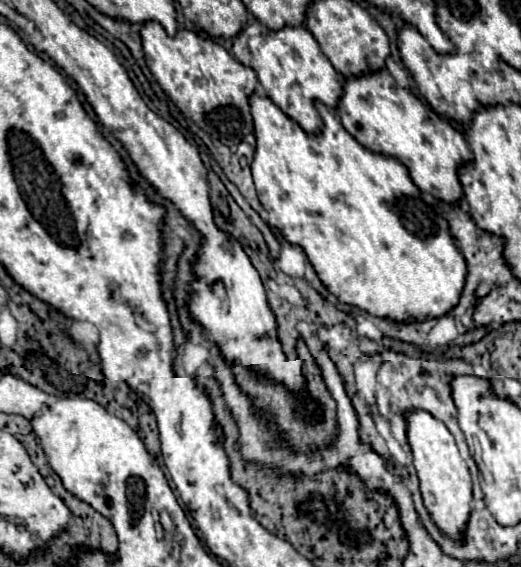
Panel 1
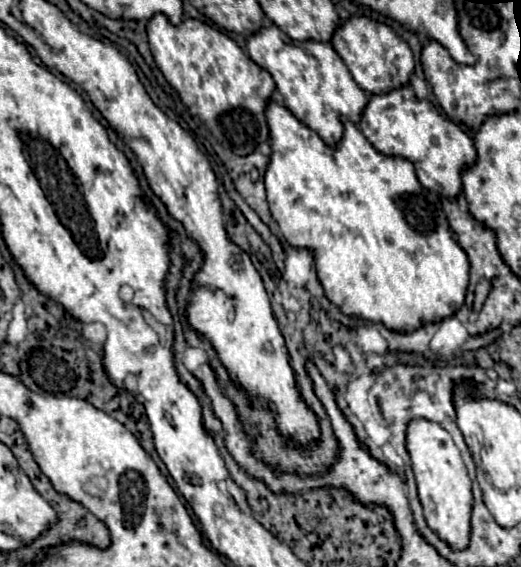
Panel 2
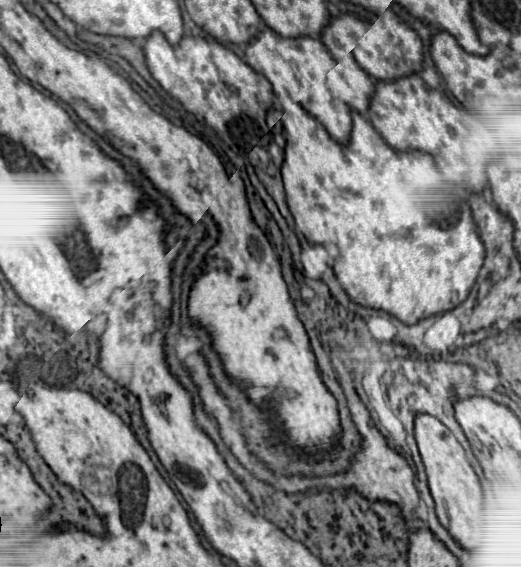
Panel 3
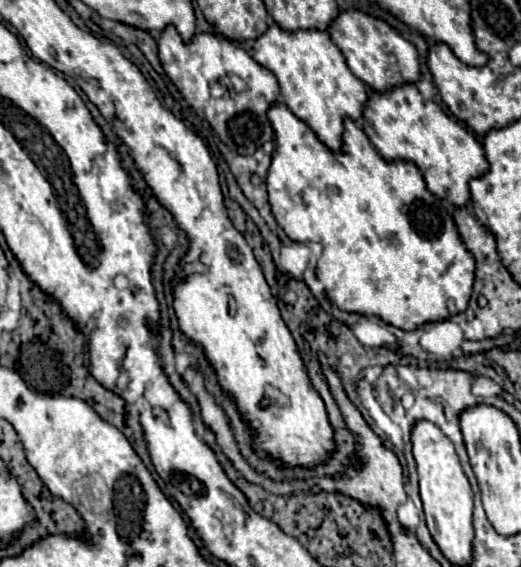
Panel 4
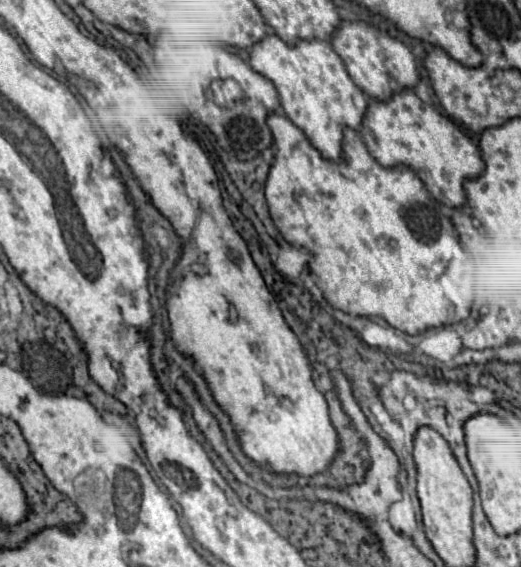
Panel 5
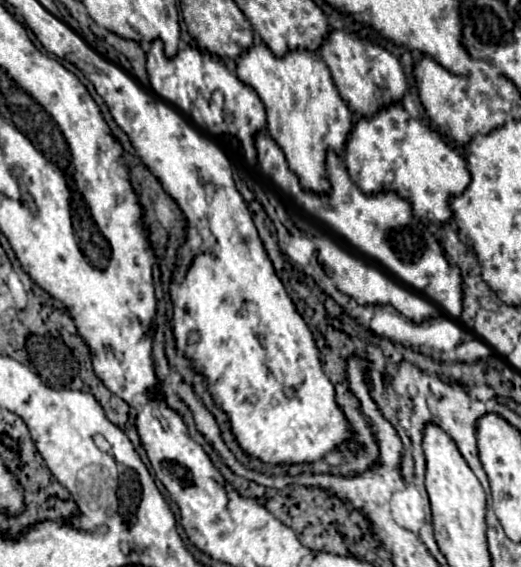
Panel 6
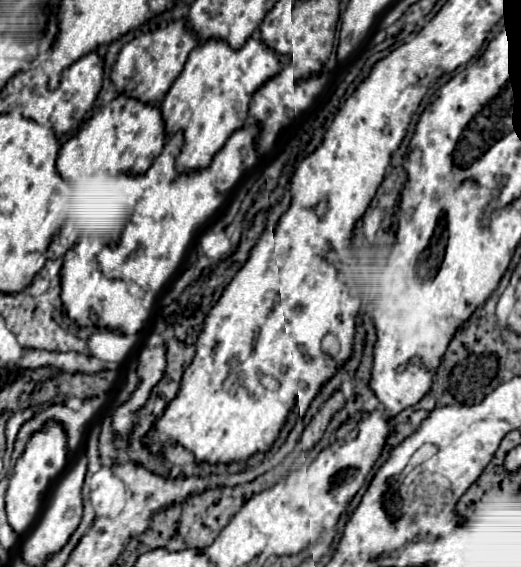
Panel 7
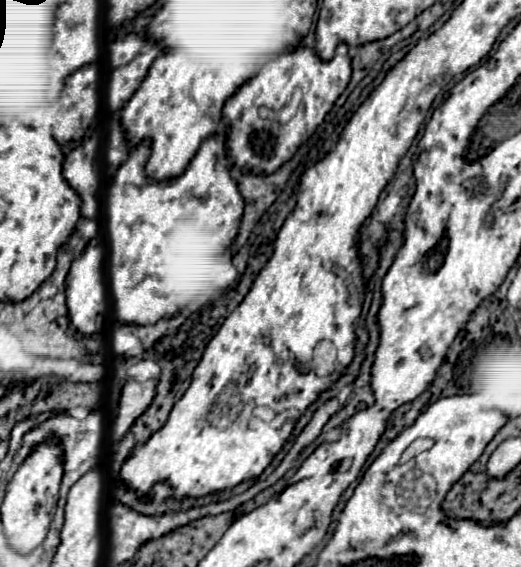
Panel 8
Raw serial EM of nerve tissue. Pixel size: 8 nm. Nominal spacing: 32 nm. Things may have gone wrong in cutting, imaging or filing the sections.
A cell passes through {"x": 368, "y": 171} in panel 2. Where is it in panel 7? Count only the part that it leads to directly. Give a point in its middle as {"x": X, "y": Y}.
{"x": 159, "y": 244}

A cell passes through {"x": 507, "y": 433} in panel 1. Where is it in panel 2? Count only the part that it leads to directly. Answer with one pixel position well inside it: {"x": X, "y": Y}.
{"x": 498, "y": 436}

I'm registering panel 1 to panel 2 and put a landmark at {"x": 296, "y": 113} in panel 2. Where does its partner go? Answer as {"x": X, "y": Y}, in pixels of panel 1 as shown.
{"x": 278, "y": 106}

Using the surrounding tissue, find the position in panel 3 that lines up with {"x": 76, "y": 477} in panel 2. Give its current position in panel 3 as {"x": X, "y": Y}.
{"x": 78, "y": 469}

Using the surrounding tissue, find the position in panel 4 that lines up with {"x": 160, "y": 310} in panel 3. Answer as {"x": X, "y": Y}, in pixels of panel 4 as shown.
{"x": 154, "y": 317}

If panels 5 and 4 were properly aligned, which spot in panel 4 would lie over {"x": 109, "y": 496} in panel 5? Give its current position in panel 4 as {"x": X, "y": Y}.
{"x": 108, "y": 502}

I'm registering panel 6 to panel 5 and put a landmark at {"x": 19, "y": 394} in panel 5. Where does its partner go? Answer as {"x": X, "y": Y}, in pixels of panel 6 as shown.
{"x": 25, "y": 388}

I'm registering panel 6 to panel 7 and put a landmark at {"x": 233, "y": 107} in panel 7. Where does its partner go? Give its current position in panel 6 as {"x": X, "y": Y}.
{"x": 281, "y": 124}

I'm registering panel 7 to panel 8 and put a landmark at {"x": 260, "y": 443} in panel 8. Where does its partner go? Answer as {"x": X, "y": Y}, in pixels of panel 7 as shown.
{"x": 269, "y": 416}

